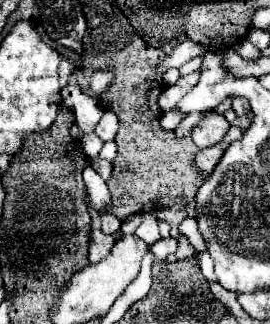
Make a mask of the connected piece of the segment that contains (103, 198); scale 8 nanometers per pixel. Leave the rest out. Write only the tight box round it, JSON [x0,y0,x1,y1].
[83,165,109,213]

